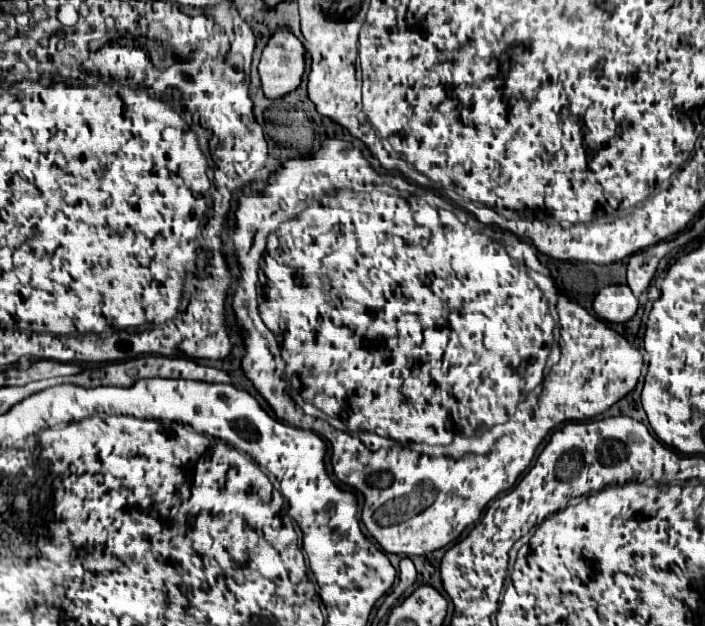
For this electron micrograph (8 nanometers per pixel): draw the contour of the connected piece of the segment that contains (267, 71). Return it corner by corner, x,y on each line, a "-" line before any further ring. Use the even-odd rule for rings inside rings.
278,27
262,51
258,65
266,97
278,99
294,91
304,73
304,47
288,27

